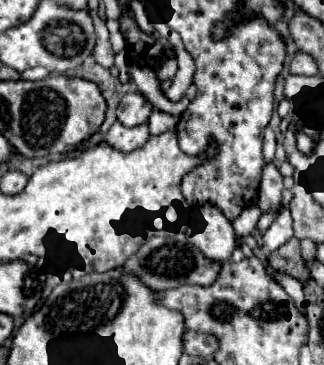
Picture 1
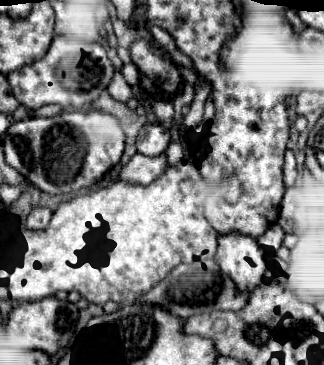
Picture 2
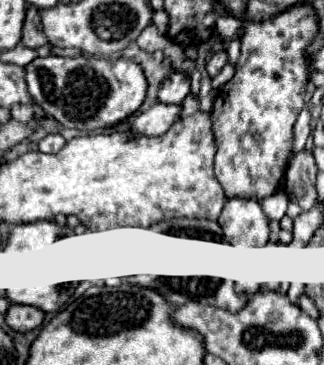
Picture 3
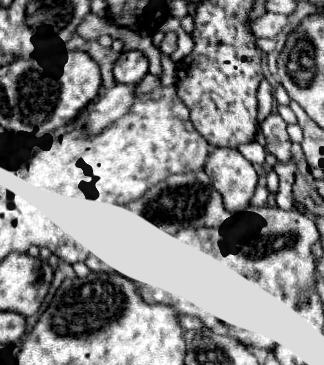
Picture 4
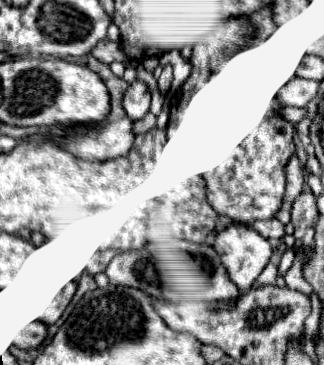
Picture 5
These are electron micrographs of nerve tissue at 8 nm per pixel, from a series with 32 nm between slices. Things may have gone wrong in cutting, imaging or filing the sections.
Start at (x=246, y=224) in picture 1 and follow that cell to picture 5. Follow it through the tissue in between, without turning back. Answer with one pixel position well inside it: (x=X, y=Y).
(x=269, y=228)

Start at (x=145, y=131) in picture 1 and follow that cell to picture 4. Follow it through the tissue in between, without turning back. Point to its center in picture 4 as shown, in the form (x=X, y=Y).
(x=112, y=109)

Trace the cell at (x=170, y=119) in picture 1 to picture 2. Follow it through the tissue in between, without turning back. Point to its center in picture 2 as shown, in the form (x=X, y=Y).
(x=175, y=150)

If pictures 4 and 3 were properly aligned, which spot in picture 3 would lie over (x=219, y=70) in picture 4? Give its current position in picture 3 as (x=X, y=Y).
(x=256, y=103)

